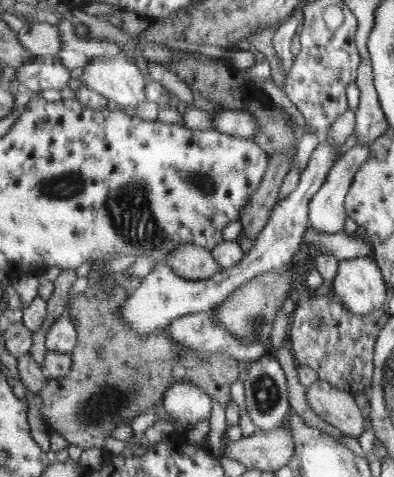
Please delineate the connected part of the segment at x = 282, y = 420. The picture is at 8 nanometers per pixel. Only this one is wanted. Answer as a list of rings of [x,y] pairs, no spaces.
[[[272,352],[258,361],[250,363],[245,385],[247,386],[247,405],[250,416],[261,431],[274,431],[287,426],[293,412],[288,376],[284,372],[284,366],[280,364],[280,360],[277,360]]]

